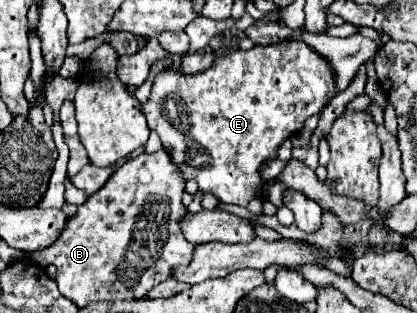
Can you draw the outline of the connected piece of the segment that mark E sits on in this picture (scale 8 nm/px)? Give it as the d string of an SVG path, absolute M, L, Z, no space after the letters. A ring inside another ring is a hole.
M284 40L284 42L278 42L278 44L270 44L270 46L254 46L250 50L232 50L230 54L222 56L222 58L216 58L214 64L210 68L206 68L204 72L198 72L198 74L180 74L178 70L176 72L158 72L154 76L154 82L152 82L152 92L150 92L150 98L146 104L140 104L140 110L144 112L146 116L146 122L150 126L150 130L154 130L160 140L162 140L162 146L164 150L168 150L168 154L172 156L172 164L176 162L176 168L180 168L184 180L196 180L198 188L202 192L208 192L208 194L214 194L220 202L224 204L236 204L236 206L244 206L248 208L254 216L262 216L262 204L264 204L264 180L260 176L260 166L266 162L266 160L272 160L276 158L276 152L278 152L278 146L290 138L294 132L302 130L306 118L310 118L312 114L320 112L324 108L324 104L332 98L332 94L336 92L336 86L334 86L334 76L330 72L330 66L328 62L316 54L310 46L306 46L304 42L300 40Z

